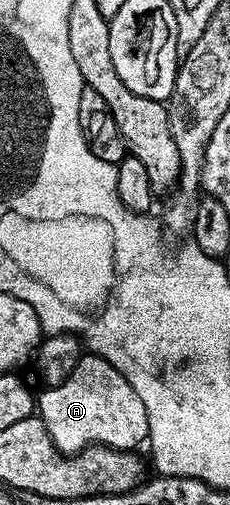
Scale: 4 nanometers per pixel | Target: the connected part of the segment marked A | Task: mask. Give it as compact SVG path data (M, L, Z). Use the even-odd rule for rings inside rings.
M82 355L75 371L71 371L63 383L42 390L36 398L35 409L58 453L72 455L91 445L133 451L146 444L149 436L147 407L143 407L143 399L135 395L135 387L131 387L107 359Z

